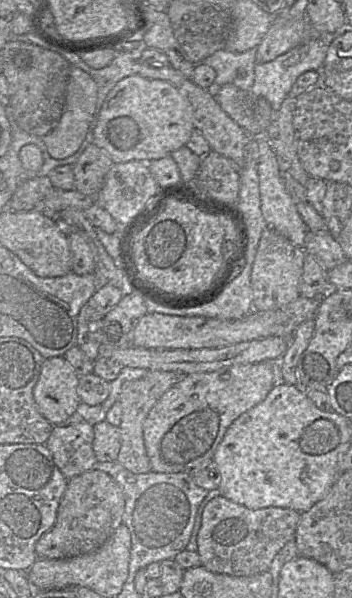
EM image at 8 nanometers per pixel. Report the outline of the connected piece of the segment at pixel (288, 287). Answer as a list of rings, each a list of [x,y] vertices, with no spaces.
[[[267,226],[263,230],[251,271],[252,311],[278,309],[300,297],[299,283],[305,254],[303,247],[294,245],[273,228]]]

